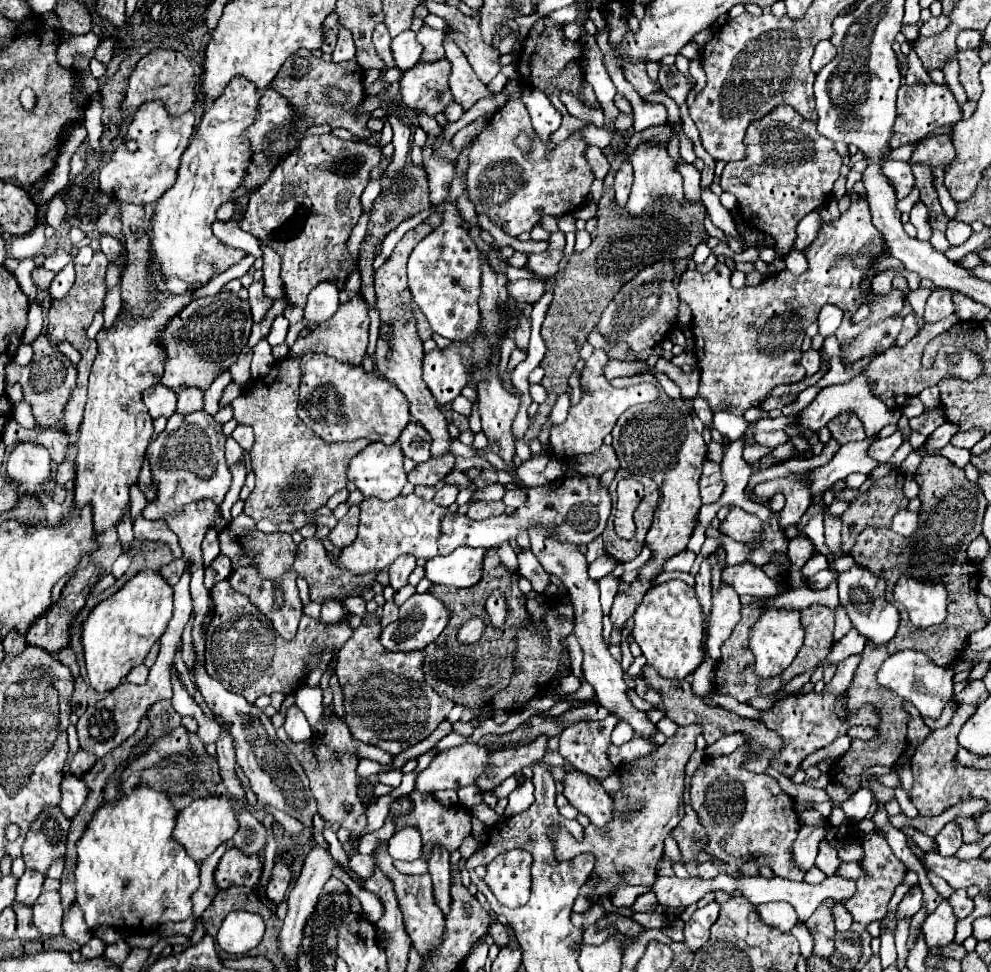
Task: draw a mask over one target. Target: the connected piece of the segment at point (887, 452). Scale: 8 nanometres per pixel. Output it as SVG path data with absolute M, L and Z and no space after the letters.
M894 432L894 434L888 436L888 438L878 438L876 442L870 444L868 456L874 458L876 462L884 464L884 462L888 462L888 460L892 458L892 454L898 450L898 446L902 444L902 440L904 440L904 438L902 438L900 432Z

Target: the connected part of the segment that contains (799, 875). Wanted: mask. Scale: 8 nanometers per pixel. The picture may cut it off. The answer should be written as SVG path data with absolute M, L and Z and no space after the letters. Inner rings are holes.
M742 744L728 756L704 758L692 776L692 806L708 830L706 852L726 862L730 866L730 876L738 876L738 866L746 860L758 858L760 866L768 864L776 876L804 880L806 872L792 864L792 842L800 828L794 812L794 800L772 776L754 774L742 768L742 760L746 760L746 756L752 756L750 744Z

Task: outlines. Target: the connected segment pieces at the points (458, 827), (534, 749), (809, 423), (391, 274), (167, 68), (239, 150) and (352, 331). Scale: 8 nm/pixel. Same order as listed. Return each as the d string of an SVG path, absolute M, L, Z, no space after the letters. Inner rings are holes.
M410 792L408 798L412 802L412 812L408 816L394 816L394 824L396 824L396 832L400 828L406 828L406 826L418 828L418 832L422 836L422 860L428 860L430 852L436 846L446 848L448 852L458 850L460 844L472 834L472 814L468 814L468 810L464 806L460 806L460 804L444 806L432 794L420 796L420 792Z
M544 734L534 738L530 744L492 752L488 770L478 778L476 784L482 792L492 790L498 784L502 784L506 778L520 772L524 766L532 766L534 762L538 762L546 752L548 752L548 738Z
M860 372L850 382L832 384L832 386L822 388L818 392L818 396L812 400L812 404L802 412L800 424L810 428L810 430L818 430L818 428L826 426L834 416L838 416L842 412L854 412L854 416L858 416L862 420L868 436L878 434L888 424L896 424L898 418L900 418L900 414L892 414L890 408L882 400L878 400L878 396L874 396L874 388L870 388L870 380L866 380L866 374Z
M420 224L414 230L406 232L404 238L396 244L394 254L390 256L390 262L386 262L374 274L374 282L376 282L376 310L380 312L382 324L388 328L388 332L382 332L378 336L378 344L376 344L376 352L374 352L374 364L376 364L376 370L406 396L406 400L410 404L412 420L422 424L430 432L430 436L432 436L432 456L442 456L442 454L448 452L448 446L450 446L450 436L448 436L448 430L446 430L448 422L446 422L446 416L438 410L438 404L432 398L430 390L422 382L424 348L422 348L422 340L420 340L418 330L416 330L416 318L414 318L414 312L412 312L412 296L410 296L410 290L408 290L408 282L406 282L406 262L408 262L408 256L414 250L414 246L430 230L432 230L432 226Z
M156 48L150 54L146 54L144 58L140 58L136 70L132 72L130 82L128 82L128 92L122 102L122 112L132 114L140 104L150 102L150 100L158 100L164 104L170 118L178 118L178 116L182 116L182 112L188 112L194 108L196 82L198 82L198 78L194 74L194 68L182 52L170 50L170 48L168 50Z
M242 76L230 80L224 92L214 102L210 102L210 106L206 106L202 122L194 132L186 152L182 154L182 164L178 168L174 186L168 188L152 204L152 228L148 232L150 262L146 268L150 298L154 292L158 292L156 278L160 278L162 282L180 278L188 286L200 288L210 278L226 272L246 256L246 252L220 242L212 232L212 224L216 222L216 210L224 202L232 200L234 192L246 178L252 148L244 132L254 122L258 98L260 94L250 80Z
M356 294L350 302L340 304L338 312L328 322L314 328L310 336L298 337L293 348L290 349L288 357L296 358L307 352L324 352L340 362L350 362L354 366L360 366L364 356L368 354L366 352L368 350L368 324L370 324L370 318L366 314L364 300L360 298L360 294Z

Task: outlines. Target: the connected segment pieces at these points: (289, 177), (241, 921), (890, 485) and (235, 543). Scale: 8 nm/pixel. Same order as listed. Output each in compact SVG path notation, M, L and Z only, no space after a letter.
M308 136L278 162L266 184L250 196L248 210L238 224L282 258L280 276L290 304L304 306L310 290L322 280L338 278L342 288L348 272L356 266L346 250L346 240L362 214L360 196L368 174L380 158L380 144Z
M234 910L230 912L218 930L218 944L230 954L246 954L258 946L264 934L264 920L260 914Z
M892 470L888 476L876 480L870 490L862 492L856 500L850 502L848 510L842 514L842 550L850 552L856 536L866 528L866 526L884 526L890 528L892 524L892 516L900 510L904 510L908 506L908 498L902 494L902 484L904 484L904 476L900 470Z
M244 512L238 518L234 518L222 532L218 532L218 540L220 540L220 554L230 558L232 570L250 566L250 568L258 570L258 576L266 576L268 580L276 580L284 572L292 570L292 566L294 566L296 544L292 542L292 536L286 532L264 534L256 528L254 520L250 520L250 516L246 516Z

